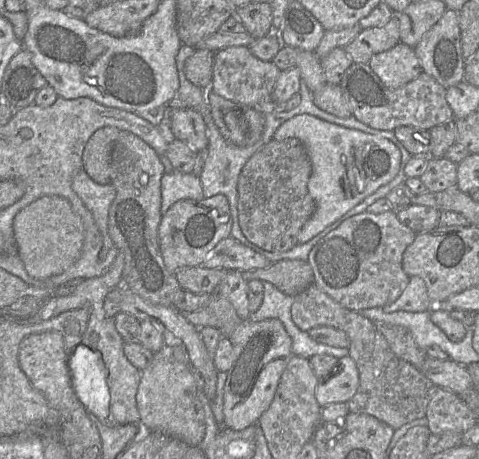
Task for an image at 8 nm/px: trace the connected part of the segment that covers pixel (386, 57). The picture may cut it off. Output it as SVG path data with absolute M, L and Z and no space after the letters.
M402 42L373 56L368 64L382 83L391 89L406 85L423 72L414 48Z

